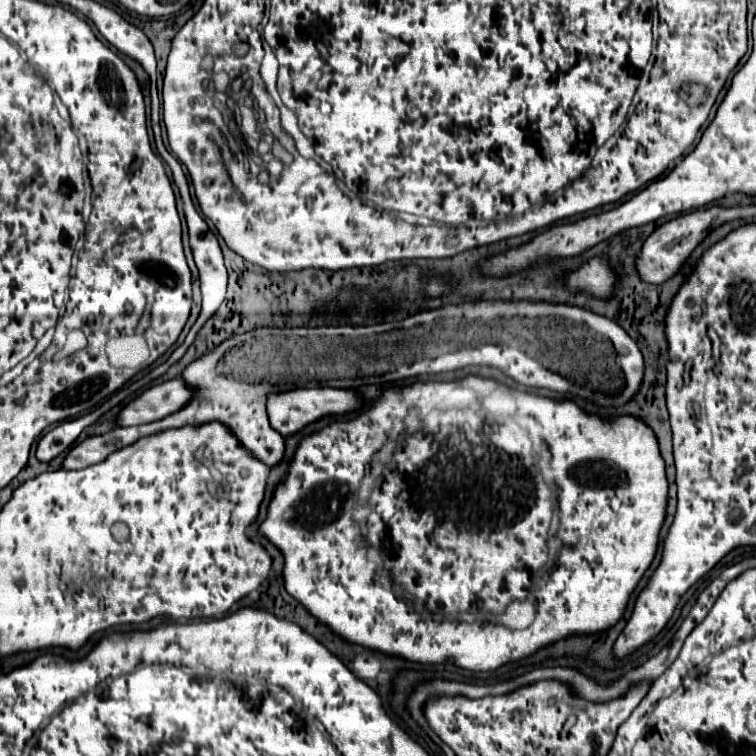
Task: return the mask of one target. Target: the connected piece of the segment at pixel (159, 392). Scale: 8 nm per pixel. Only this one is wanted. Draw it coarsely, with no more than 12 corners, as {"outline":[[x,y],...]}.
{"outline":[[172,379],[132,399],[116,427],[158,421],[186,405],[190,391]]}

